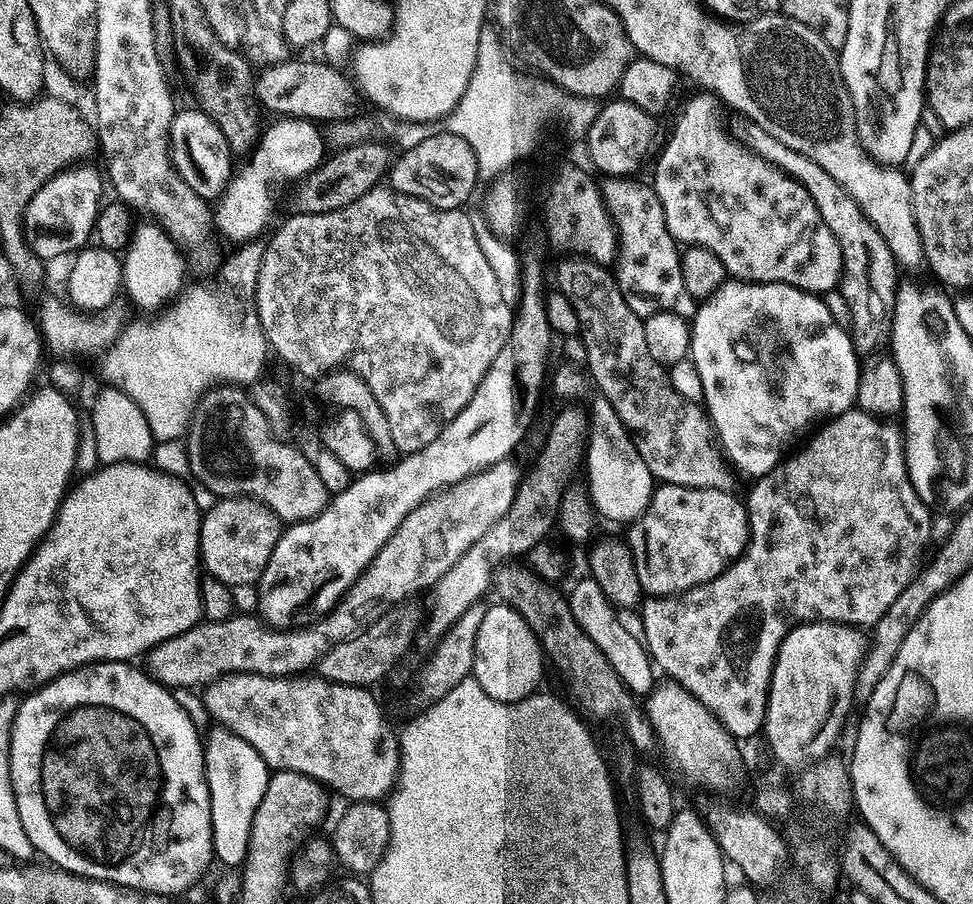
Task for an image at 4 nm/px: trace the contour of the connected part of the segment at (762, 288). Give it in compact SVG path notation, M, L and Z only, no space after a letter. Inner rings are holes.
M732 278L715 296L703 301L691 317L690 359L701 375L704 391L702 404L712 421L723 455L737 473L745 472L751 478L759 478L773 472L789 451L788 443L799 432L806 431L816 419L827 421L849 411L856 404L861 361L856 361L856 348L847 330L832 317L831 310L820 300L823 299L819 295L789 284L754 284ZM742 390L784 390L782 426L778 416L774 420L774 404L770 418L770 396L748 396L748 392L742 394Z

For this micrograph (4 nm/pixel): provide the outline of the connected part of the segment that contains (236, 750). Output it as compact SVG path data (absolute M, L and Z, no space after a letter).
M214 726L207 731L202 753L204 766L210 766L210 777L205 780L212 780L212 789L210 790L214 790L214 797L212 797L214 807L208 810L214 854L218 860L232 862L236 858L237 846L247 847L251 840L254 811L250 808L250 802L240 804L240 802L236 802L235 793L226 794L226 790L222 788L222 762L256 762L257 751L233 730L223 726Z

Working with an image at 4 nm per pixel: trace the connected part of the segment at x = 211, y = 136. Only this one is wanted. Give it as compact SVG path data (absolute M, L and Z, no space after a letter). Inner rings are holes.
M196 106L186 109L185 112L177 111L172 119L171 151L174 153L175 167L181 173L186 174L193 168L200 175L190 180L191 188L197 195L208 202L223 196L228 181L234 175L234 155L227 144L226 135L211 116Z

